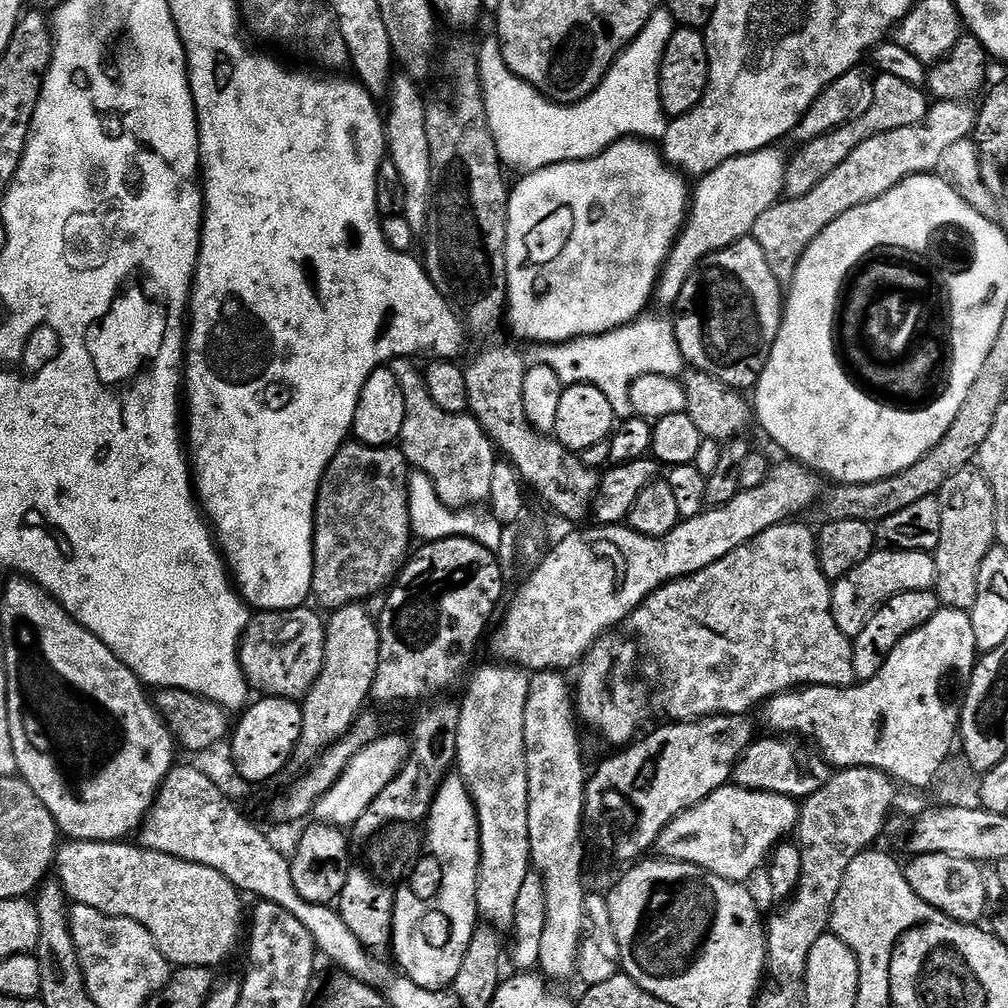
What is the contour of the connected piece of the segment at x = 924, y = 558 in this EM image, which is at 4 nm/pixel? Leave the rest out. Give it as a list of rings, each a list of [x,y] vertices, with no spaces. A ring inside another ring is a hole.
[[[877,550],[866,562],[839,577],[832,588],[832,612],[838,626],[850,638],[862,634],[866,622],[889,600],[910,590],[932,590],[936,587],[936,557],[930,552]]]

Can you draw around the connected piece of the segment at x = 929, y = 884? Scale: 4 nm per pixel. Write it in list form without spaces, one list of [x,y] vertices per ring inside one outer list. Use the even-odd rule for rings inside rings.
[[[926,854],[925,856],[913,855],[912,861],[906,864],[906,875],[910,886],[916,891],[925,903],[936,908],[937,913],[948,915],[949,921],[957,920],[963,924],[979,925],[980,919],[984,916],[984,911],[988,908],[988,884],[984,881],[984,872],[979,863],[974,860],[967,860],[961,856],[951,856],[950,854]]]

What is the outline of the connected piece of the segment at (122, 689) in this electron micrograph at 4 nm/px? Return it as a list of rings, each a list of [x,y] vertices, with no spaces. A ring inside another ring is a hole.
[[[37,586],[33,604],[22,610],[19,619],[24,622],[29,620],[40,639],[40,647],[30,651],[30,658],[36,658],[36,664],[47,664],[51,671],[53,668],[66,683],[72,684],[72,692],[76,695],[76,700],[66,701],[61,708],[59,705],[58,714],[36,730],[38,748],[54,764],[60,776],[60,790],[64,784],[72,800],[68,800],[68,796],[44,796],[42,802],[65,837],[89,842],[123,841],[145,823],[152,811],[164,780],[177,763],[178,741],[140,677],[130,671],[123,660],[114,655],[94,633],[82,627],[53,593]],[[94,794],[100,794],[102,800],[90,800]]]

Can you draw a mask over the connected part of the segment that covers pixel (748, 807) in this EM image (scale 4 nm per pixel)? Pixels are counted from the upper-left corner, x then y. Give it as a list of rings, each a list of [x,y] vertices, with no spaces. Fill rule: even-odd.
[[[727,784],[722,786],[714,793],[710,794],[707,798],[705,798],[699,805],[691,807],[691,809],[686,810],[679,814],[678,817],[673,819],[667,827],[661,832],[659,837],[656,840],[656,844],[654,847],[655,853],[660,855],[663,859],[668,860],[678,860],[678,861],[686,861],[687,864],[698,865],[699,868],[707,870],[707,872],[718,874],[720,878],[726,878],[727,881],[734,881],[736,883],[743,883],[748,881],[747,879],[763,864],[767,859],[767,856],[771,853],[772,849],[776,847],[776,845],[785,837],[783,834],[788,833],[788,835],[795,829],[800,820],[800,807],[799,803],[789,797],[776,793],[770,792],[759,792],[756,790],[750,790],[748,788],[744,788],[737,784]]]

